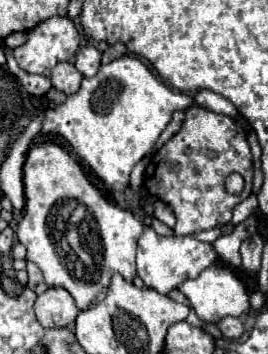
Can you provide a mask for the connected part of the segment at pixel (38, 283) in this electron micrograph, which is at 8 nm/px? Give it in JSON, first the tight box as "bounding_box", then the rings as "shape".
{"bounding_box":[27,262,49,294],"shape":[[[27,262],[27,272],[29,272],[29,282],[27,282],[27,286],[29,286],[31,290],[35,290],[37,294],[43,294],[49,286],[45,284],[43,274],[41,274],[41,270],[39,270],[39,266],[37,266],[37,264],[33,264],[33,262]]]}

